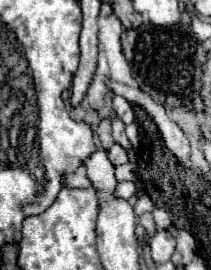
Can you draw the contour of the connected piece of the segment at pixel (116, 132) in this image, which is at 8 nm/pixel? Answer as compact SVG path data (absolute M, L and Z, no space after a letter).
M111 117L111 127L113 127L113 137L115 137L115 141L117 141L119 145L123 145L125 149L131 149L129 141L127 141L127 137L125 137L125 125L123 125L123 121L121 121L119 117Z

